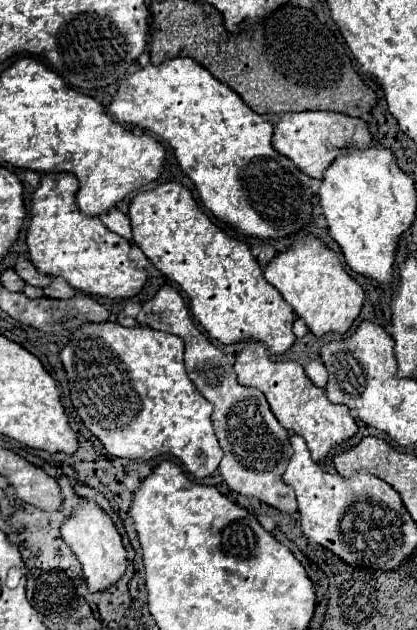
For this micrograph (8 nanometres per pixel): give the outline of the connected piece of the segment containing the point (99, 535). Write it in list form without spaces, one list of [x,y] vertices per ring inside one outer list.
[[[78,498],[78,500],[80,502],[74,506],[72,514],[62,522],[60,534],[62,534],[62,540],[74,550],[74,554],[82,564],[88,590],[90,592],[106,590],[126,570],[126,550],[122,546],[122,536],[118,534],[112,518],[94,500],[88,500],[88,498]]]

